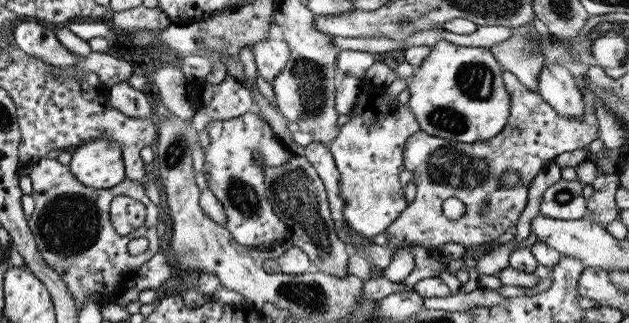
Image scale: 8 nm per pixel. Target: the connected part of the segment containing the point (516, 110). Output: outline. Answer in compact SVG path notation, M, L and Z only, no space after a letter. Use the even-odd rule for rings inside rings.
M502 71L502 82L509 98L509 115L506 119L505 127L492 138L474 143L456 143L437 136L430 136L423 130L418 129L413 132L405 142L402 158L404 171L412 174L412 181L415 185L415 196L412 202L404 208L398 218L388 225L386 231L386 245L384 247L374 245L370 238L354 235L343 225L343 232L349 236L346 247L350 254L369 255L366 257L372 265L384 269L392 258L392 253L396 249L411 249L414 246L430 249L438 249L446 243L456 243L464 248L472 248L475 245L482 245L496 239L499 235L508 230L513 230L518 217L527 204L528 184L534 180L534 176L539 174L550 163L554 162L555 156L563 152L587 147L590 142L598 139L598 121L594 113L585 110L583 115L577 119L563 117L559 115L549 104L540 98L536 91L526 88L515 76L514 73ZM514 170L520 178L520 183L512 189L504 189L500 185L500 178L508 172ZM448 198L456 198L464 206L464 215L460 219L448 220L442 216L442 202Z

